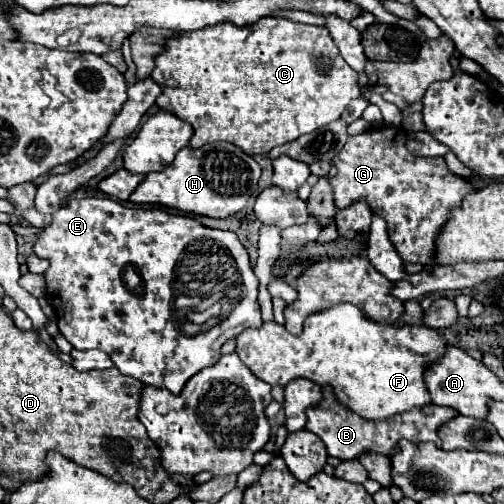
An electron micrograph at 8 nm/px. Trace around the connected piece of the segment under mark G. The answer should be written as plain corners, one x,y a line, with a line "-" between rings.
383,126
383,128
367,130
359,136
349,136
343,150
333,158
333,164
337,166
337,174
331,178
331,186
335,192
335,196
333,196
335,206
345,208
351,202
357,202
361,198
367,200
371,210
385,218
389,240
393,242
399,256
405,262
421,262
425,266
433,264
431,256
435,252
435,248
433,248
435,236
437,236
437,230
447,220
447,212
455,206
459,206
463,196
473,190
465,178
449,172
449,168
441,156
421,158
421,156
409,154
409,150
405,148
405,130
399,126
397,128
395,126

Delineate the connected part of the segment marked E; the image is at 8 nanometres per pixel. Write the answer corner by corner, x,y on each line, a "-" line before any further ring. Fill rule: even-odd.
83,198
83,200
69,200
63,208
59,208
53,214
53,220
49,226
41,228
41,232
37,234
35,246
33,250
49,260
49,270
45,272
45,282
47,282
47,290
45,294
49,294
49,302
55,308
57,314
57,326
59,332
67,338
67,342
73,344
73,348
77,350
91,350
91,348
99,348
103,350
113,364
119,368
121,374
133,376
143,384
155,386
155,388
167,388
173,394
179,394
179,390
185,386
185,382
197,374
199,370
203,370
205,366
211,366
217,362
219,348
223,346
223,342
235,338
239,332
243,332
245,328
255,328
261,326
261,312
259,312
259,302
257,302
257,278
253,274
251,262
249,262
249,254
245,250
245,246
239,242
239,238
233,232
223,232
223,230
213,230
213,228
205,228
203,224
199,224
193,218
187,216
179,216
179,214
169,214
161,208
127,208
111,198
-
127,266
133,266
139,282
127,282
123,280
123,272

